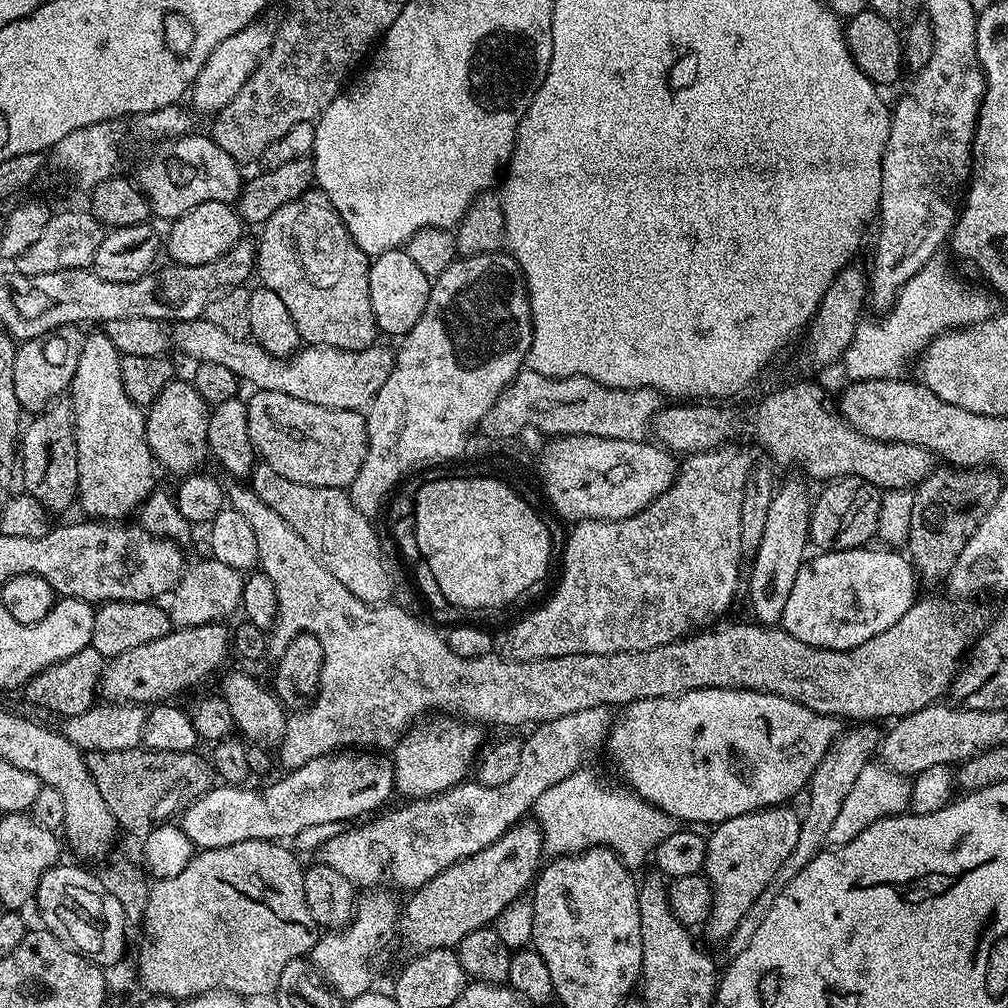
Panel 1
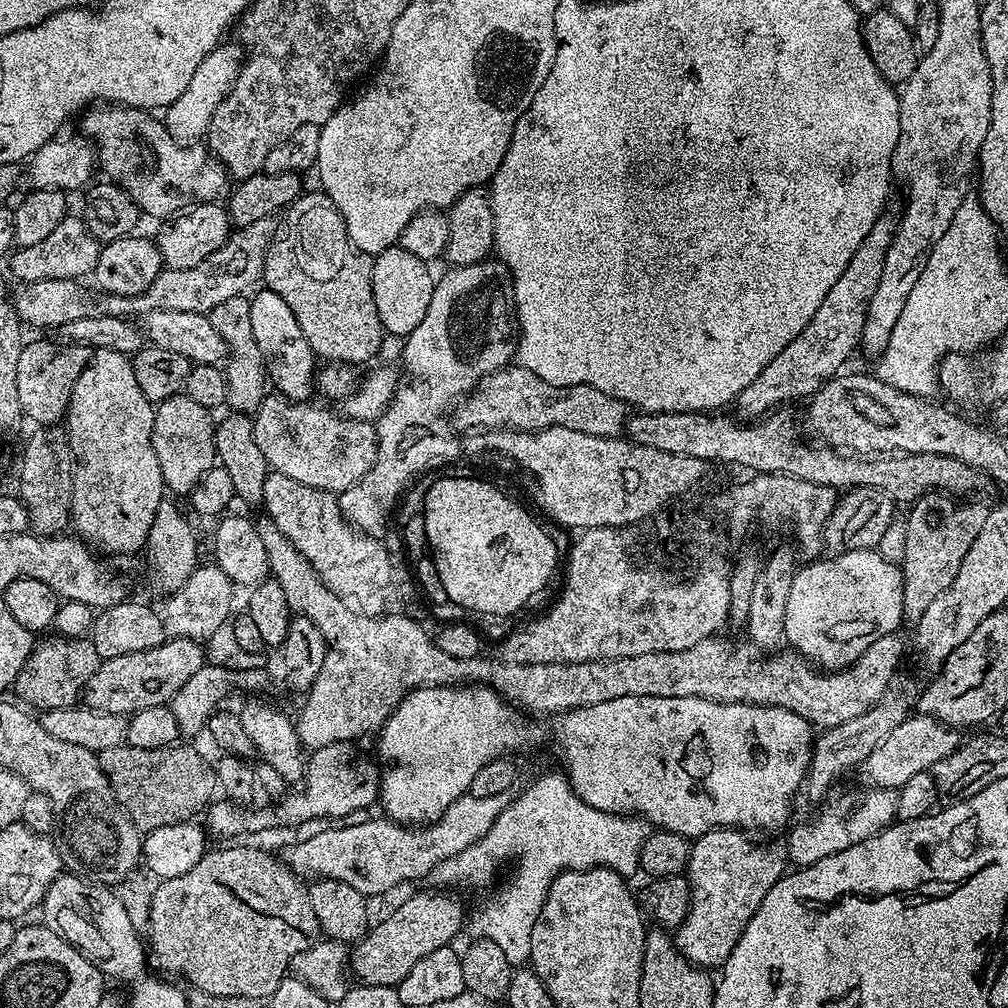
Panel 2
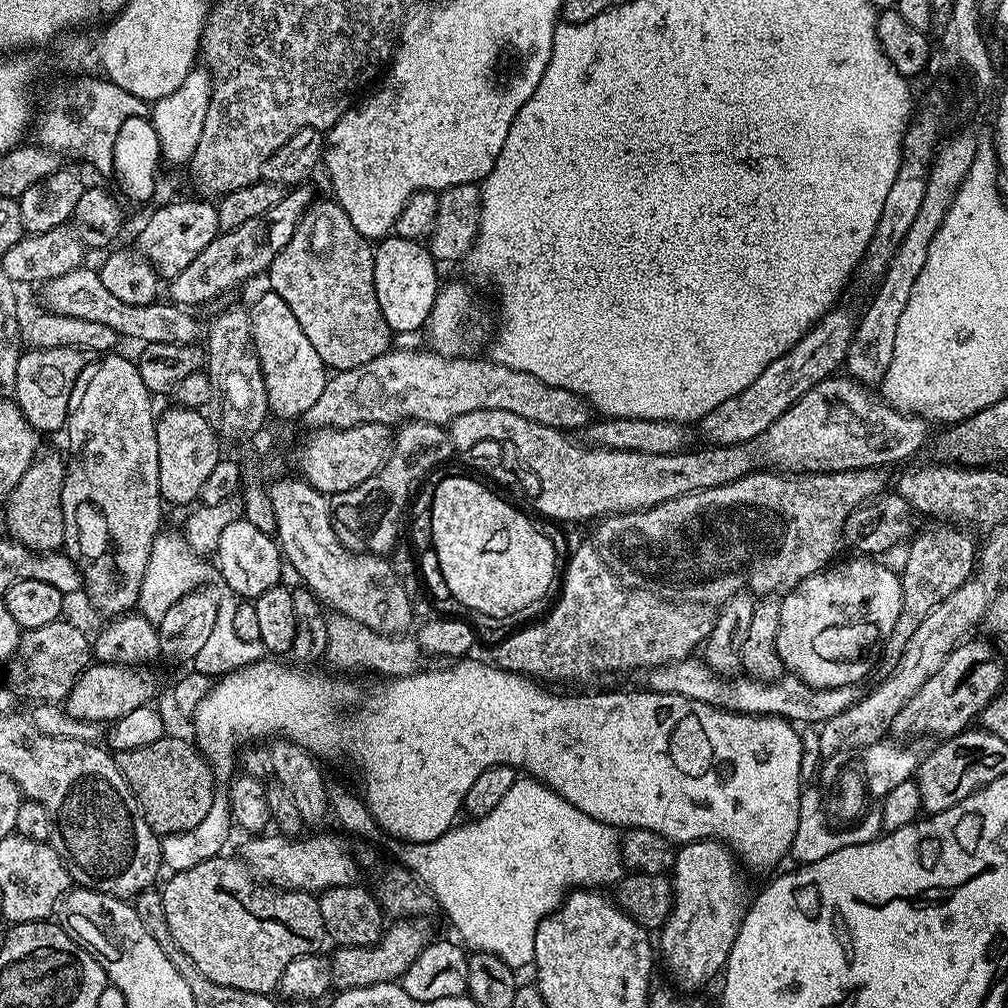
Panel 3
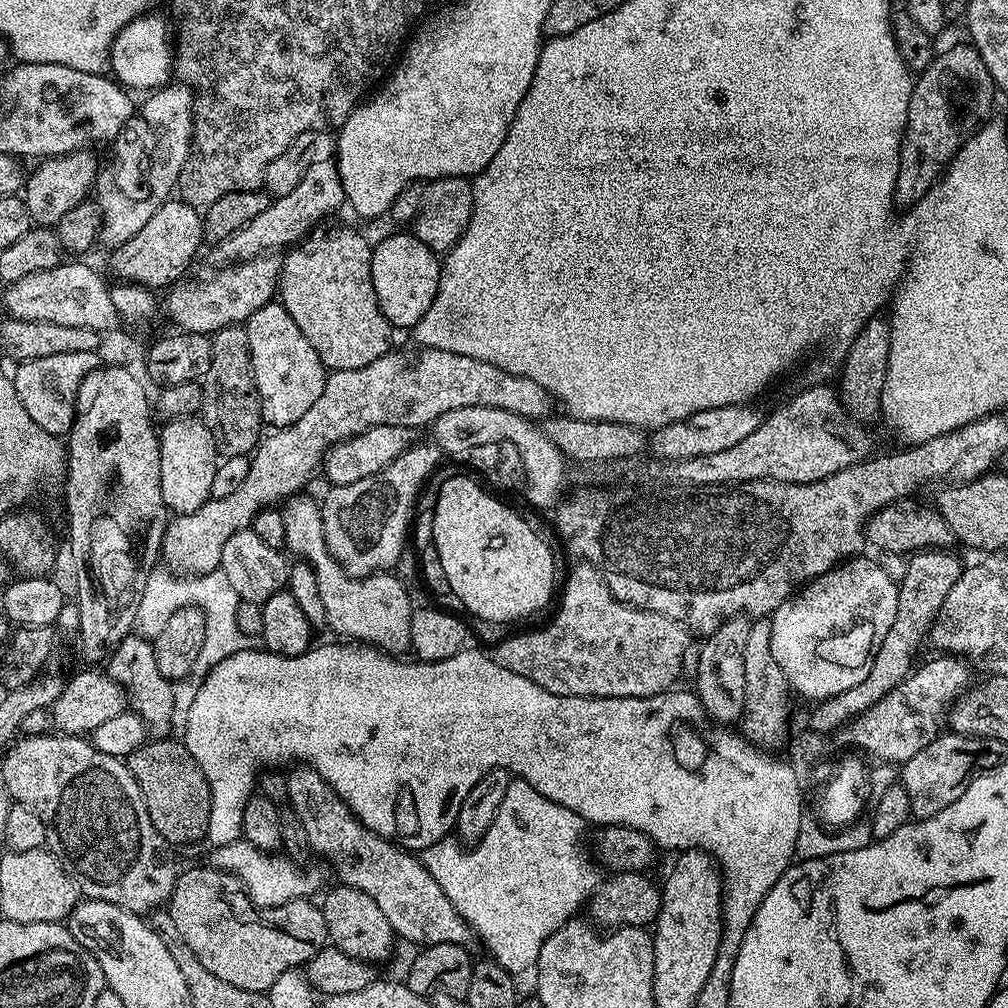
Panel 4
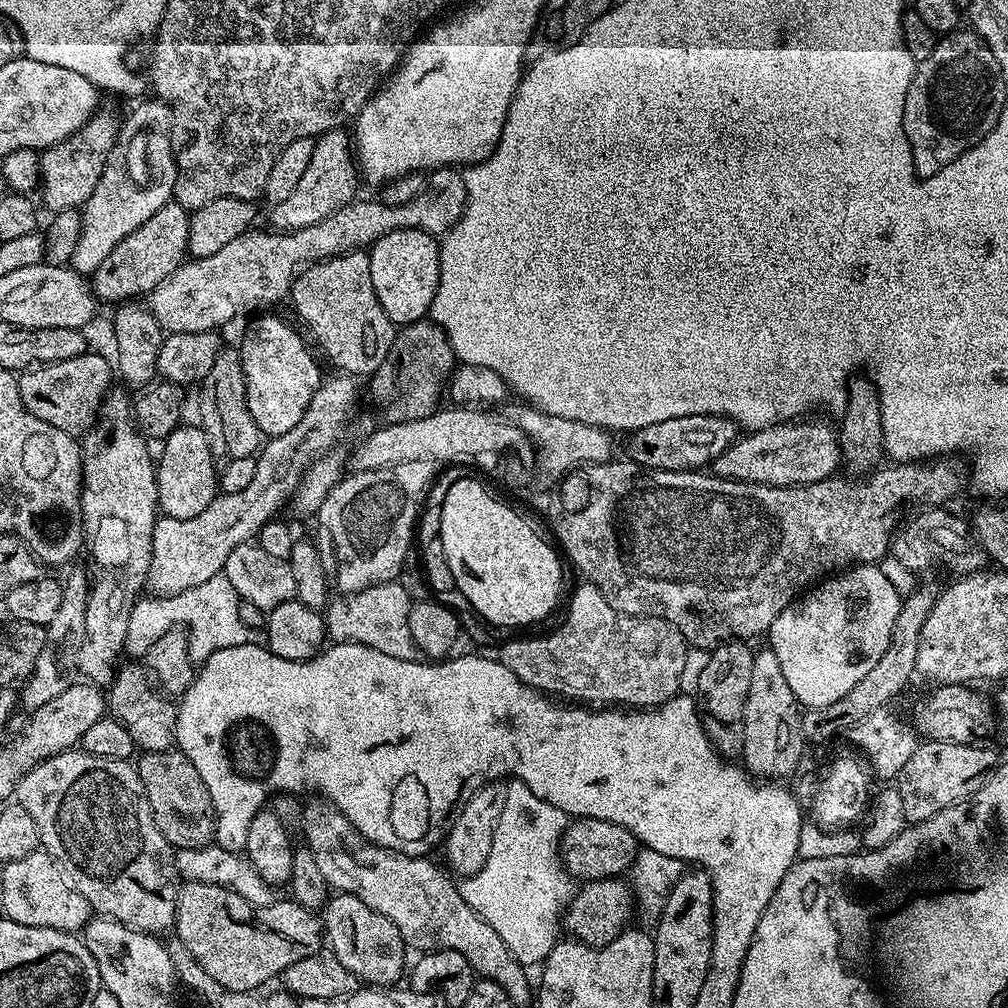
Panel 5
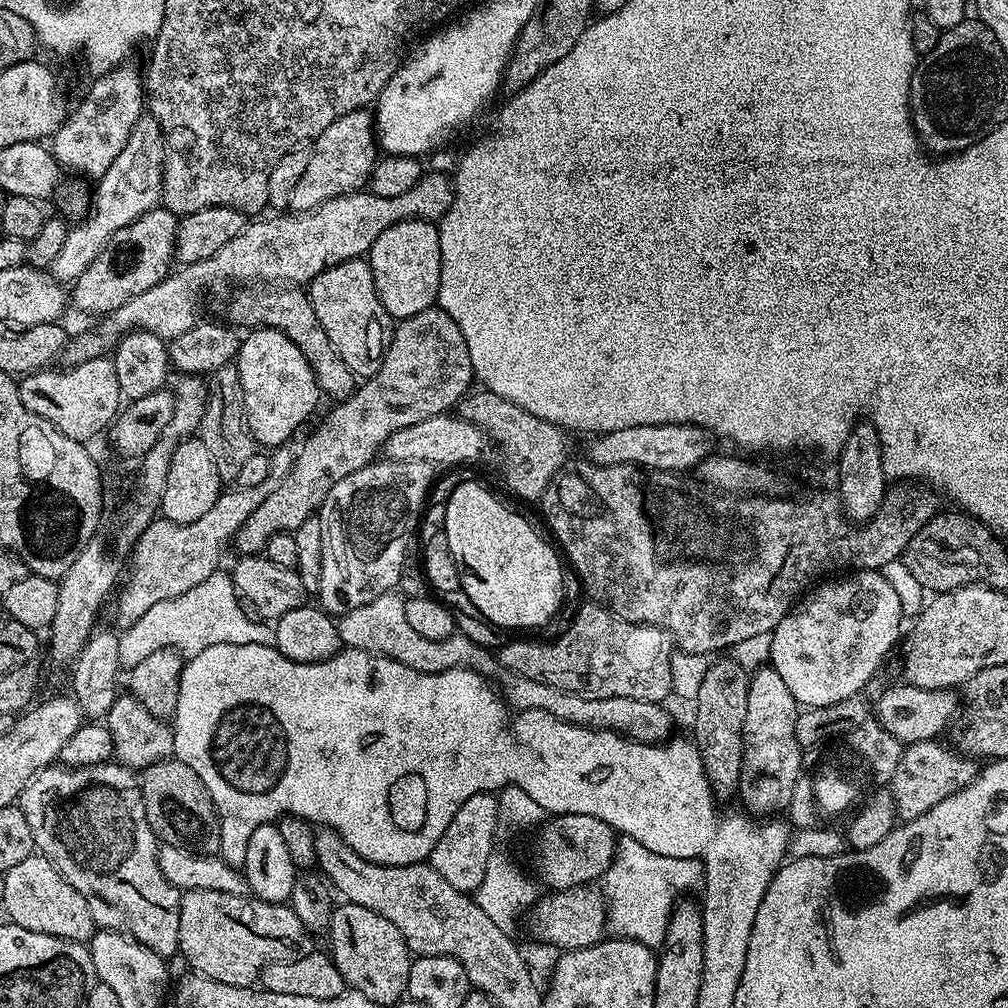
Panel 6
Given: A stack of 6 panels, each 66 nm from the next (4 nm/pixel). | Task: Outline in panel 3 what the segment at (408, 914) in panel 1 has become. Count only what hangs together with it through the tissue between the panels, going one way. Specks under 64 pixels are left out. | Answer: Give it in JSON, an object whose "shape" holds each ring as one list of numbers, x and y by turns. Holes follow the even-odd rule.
{"shape":[[400,918,385,927,381,937,375,944,366,946,340,946,330,956,332,982,337,989,365,988,375,984,390,984,399,981,404,972,422,954,422,950,430,943,428,928,416,918],[396,923,396,924,392,924]]}

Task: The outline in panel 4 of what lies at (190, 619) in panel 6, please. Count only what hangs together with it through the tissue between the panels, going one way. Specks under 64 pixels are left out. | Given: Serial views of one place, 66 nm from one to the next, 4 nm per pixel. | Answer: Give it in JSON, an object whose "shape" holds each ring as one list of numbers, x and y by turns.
{"shape":[[157,566,153,568,150,578,146,578,146,590,142,590,142,599,138,602,135,631,145,638,154,638,162,634,166,622,170,622,170,618,174,618,178,610,202,609,206,618,206,636,200,647,194,672,197,677,203,678,214,666,218,666,218,662,222,662,222,658,230,658,230,654,238,654,242,650,261,647,259,635,247,636,240,629,240,607,241,598,234,586,230,586,230,578,226,578,219,570,207,572,204,576,193,576,177,574,167,567]]}

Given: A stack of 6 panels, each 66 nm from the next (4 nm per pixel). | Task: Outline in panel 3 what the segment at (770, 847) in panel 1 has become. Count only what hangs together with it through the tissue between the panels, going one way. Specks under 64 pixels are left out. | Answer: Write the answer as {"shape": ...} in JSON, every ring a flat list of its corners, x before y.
{"shape":[[695,840,677,847,676,861,670,873,672,909,663,928,658,932,658,956,659,959,660,956,664,959,669,974,677,980,675,983,681,989,696,990,692,988,700,988,707,980,712,980,715,976,717,979,721,975,724,963,730,958,734,938,738,938,740,924,744,921,750,903,750,892,748,896,743,874,745,875,732,849,718,840]]}

